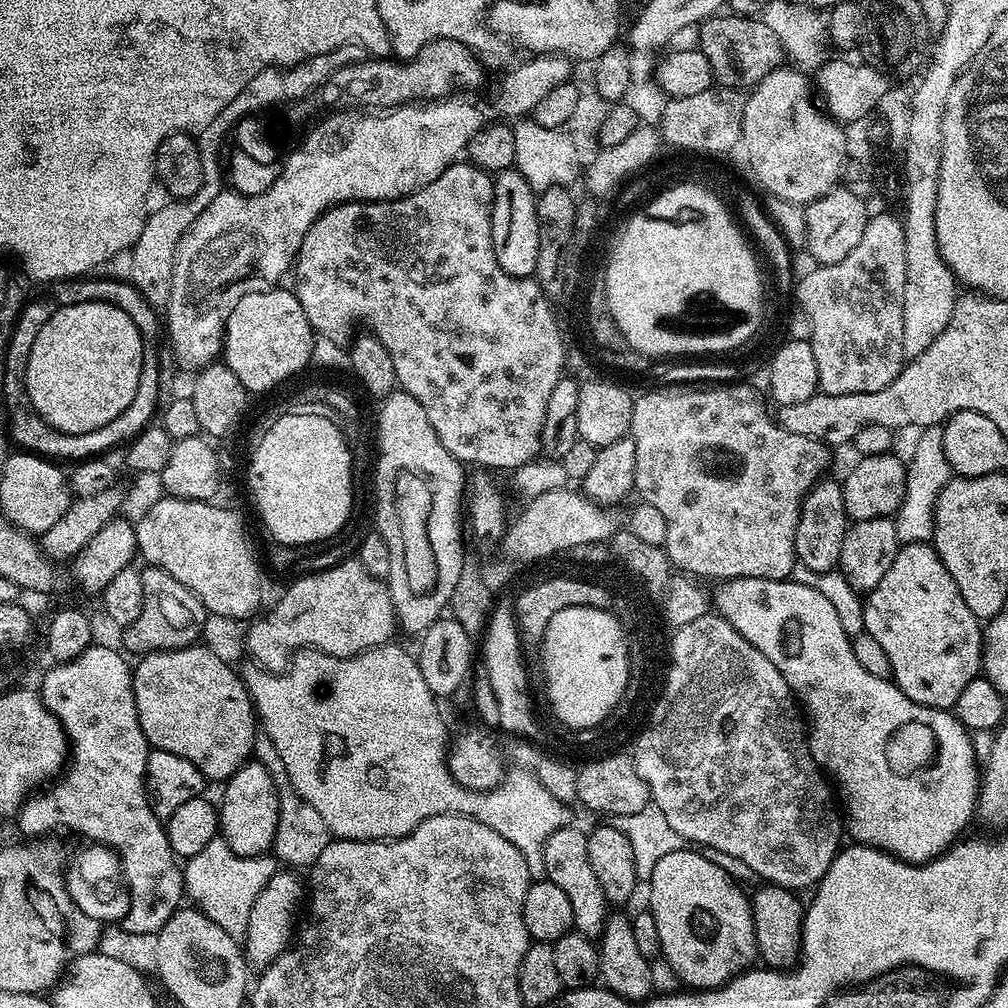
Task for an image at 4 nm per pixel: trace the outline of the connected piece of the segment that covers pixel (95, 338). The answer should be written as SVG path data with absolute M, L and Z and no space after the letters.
M81 299L79 303L68 304L65 308L57 307L53 311L50 322L46 322L46 326L42 326L42 330L38 330L38 338L34 338L34 346L30 346L30 358L26 362L24 371L26 394L30 394L30 402L34 406L34 410L50 427L66 434L90 434L90 430L98 430L98 426L106 426L110 422L114 422L114 418L118 418L118 414L122 414L122 410L126 410L126 406L130 406L130 402L134 399L144 361L142 334L138 334L138 326L134 326L134 322L130 318L130 314L126 314L126 310L120 310L118 306L112 306L106 302L94 302L93 300Z

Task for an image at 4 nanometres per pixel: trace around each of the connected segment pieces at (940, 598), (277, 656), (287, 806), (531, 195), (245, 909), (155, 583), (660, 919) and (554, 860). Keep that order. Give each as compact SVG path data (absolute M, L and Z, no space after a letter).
M912 543L901 547L894 558L890 570L886 570L882 582L863 597L865 626L864 631L875 638L882 650L886 650L886 658L890 658L892 680L900 687L902 694L910 698L910 702L918 702L922 706L955 709L958 694L966 690L966 682L981 675L984 652L984 634L982 621L966 606L962 594L958 594L958 586L954 578L950 578L950 570L942 562L942 558L931 543Z
M349 558L340 564L334 565L333 568L327 568L321 572L309 572L293 580L296 581L294 581L293 584L281 594L280 601L278 601L264 617L261 615L259 618L253 619L246 628L247 655L252 655L253 658L256 659L253 661L255 661L259 667L263 668L265 672L273 674L283 673L285 669L289 667L293 655L301 650L315 650L317 652L324 652L328 656L357 656L358 653L366 651L367 648L376 648L380 644L389 643L389 641L395 637L392 635L397 635L398 625L396 622L396 611L394 610L394 602L388 593L387 583L371 576L370 573L360 565L359 559Z
M263 730L257 731L252 747L253 759L264 765L270 773L270 778L274 781L275 789L278 790L279 798L279 814L278 814L278 830L275 831L275 842L272 850L275 857L287 867L301 870L300 868L310 868L316 864L318 857L325 850L326 846L332 839L329 827L322 819L322 814L311 806L310 802L306 802L296 790L293 783L290 782L290 776L283 765L283 759L279 757L278 750L275 749L274 742L270 736Z
M515 167L497 172L492 185L492 241L494 242L494 258L498 258L498 266L511 276L535 277L538 266L538 214L536 213L537 193L528 185L527 179Z
M217 838L210 842L210 846L198 850L198 854L187 857L182 871L187 899L199 908L202 914L206 914L210 922L222 926L226 934L240 942L246 934L246 926L250 926L250 912L254 910L254 902L258 902L258 894L262 894L266 882L270 882L272 875L278 871L278 864L268 854L263 856L234 854L234 850L230 850L224 839Z
M148 566L141 571L140 577L144 591L142 614L138 614L138 619L131 626L123 629L125 646L135 654L143 654L186 648L189 644L197 643L204 631L204 603L190 590L186 590L178 578L170 578L166 570Z
M685 846L674 850L674 854L666 854L666 858L658 858L658 862L652 871L652 878L647 881L646 888L648 888L647 907L654 914L654 923L658 926L660 956L674 970L676 979L681 985L687 986L692 990L720 988L735 976L739 976L741 972L747 972L753 967L758 953L756 951L756 939L754 938L754 918L752 917L752 902L749 893L747 891L744 893L743 890L740 889L743 887L741 887L737 881L732 880L730 874L726 874L726 870L722 870L722 866L714 866L712 859L705 855L703 851L693 850L691 847Z
M566 825L550 834L550 838L546 838L542 862L546 862L546 879L561 887L570 901L574 913L573 929L596 940L604 931L605 919L610 915L610 905L594 870L591 869L587 833L574 827Z

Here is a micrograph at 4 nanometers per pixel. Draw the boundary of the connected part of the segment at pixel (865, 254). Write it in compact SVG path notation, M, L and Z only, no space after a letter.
M885 210L869 215L866 230L862 230L862 239L858 242L858 246L854 246L854 250L850 250L850 254L846 254L846 258L842 258L842 262L813 267L813 272L808 272L801 280L799 277L795 281L794 293L796 292L796 300L800 303L797 304L799 311L804 312L806 318L810 318L810 330L812 331L810 343L814 350L814 362L818 362L819 391L823 395L877 392L886 386L890 386L890 382L894 382L894 378L898 378L901 368L906 363L906 357L902 350L902 302L904 301L904 283L906 282L906 234L904 233L901 217L899 215L891 216L890 212Z

